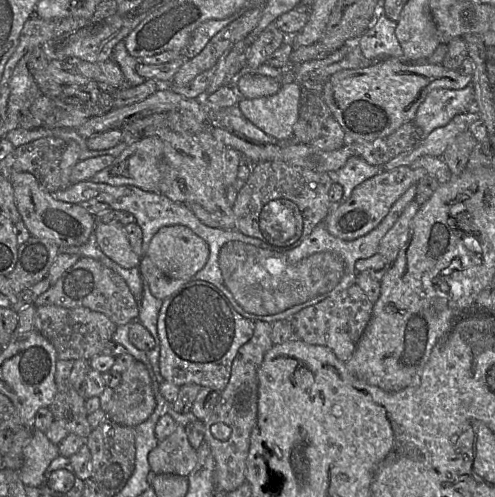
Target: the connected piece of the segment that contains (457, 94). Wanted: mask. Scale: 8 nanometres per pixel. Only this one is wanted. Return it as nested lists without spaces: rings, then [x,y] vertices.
[[[470,83],[462,89],[434,89],[419,105],[413,120],[424,138],[434,129],[446,125],[457,114],[474,111],[474,88]]]

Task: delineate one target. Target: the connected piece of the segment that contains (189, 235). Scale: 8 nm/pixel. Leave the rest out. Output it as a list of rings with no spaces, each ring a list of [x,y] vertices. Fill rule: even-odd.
[[[183,225],[161,227],[146,256],[168,277],[192,280],[209,258],[207,242]]]

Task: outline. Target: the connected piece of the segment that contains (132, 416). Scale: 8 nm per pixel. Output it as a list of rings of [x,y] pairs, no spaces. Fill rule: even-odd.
[[[134,361],[113,390],[107,416],[114,423],[136,427],[152,414],[156,406],[151,378],[146,366]]]

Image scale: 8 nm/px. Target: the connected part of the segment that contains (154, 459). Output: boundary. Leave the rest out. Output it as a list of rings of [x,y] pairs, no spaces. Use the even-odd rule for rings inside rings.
[[[178,425],[172,434],[158,442],[148,454],[155,474],[188,476],[197,463],[197,450],[188,441],[185,427]]]

